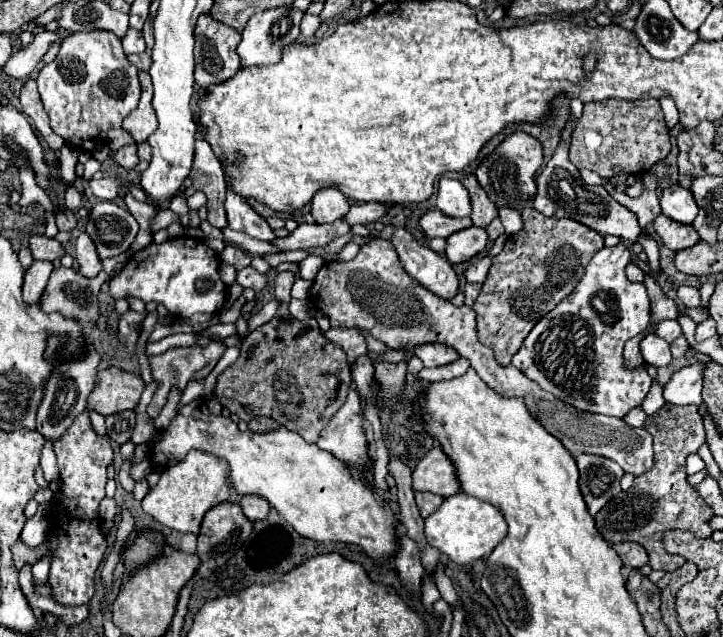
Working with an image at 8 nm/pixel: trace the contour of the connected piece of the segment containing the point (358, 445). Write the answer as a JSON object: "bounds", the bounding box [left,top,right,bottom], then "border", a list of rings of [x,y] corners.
{"bounds":[317,389,373,487],"border":[[[357,389],[349,391],[349,397],[345,401],[345,405],[331,417],[331,421],[327,423],[327,427],[321,431],[321,437],[317,439],[317,445],[325,451],[331,451],[337,459],[341,459],[367,487],[371,487],[371,479],[369,473],[373,469],[373,459],[369,455],[369,443],[367,443],[367,433],[365,433],[365,419],[363,419],[363,411],[361,411],[361,397],[357,393]]]}

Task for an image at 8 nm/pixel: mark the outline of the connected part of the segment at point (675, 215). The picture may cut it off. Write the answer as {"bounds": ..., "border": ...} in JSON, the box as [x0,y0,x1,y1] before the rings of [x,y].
{"bounds":[661,185,699,223],"border":[[[669,185],[661,191],[661,213],[679,223],[693,223],[699,209],[693,201],[693,193],[681,185]]]}

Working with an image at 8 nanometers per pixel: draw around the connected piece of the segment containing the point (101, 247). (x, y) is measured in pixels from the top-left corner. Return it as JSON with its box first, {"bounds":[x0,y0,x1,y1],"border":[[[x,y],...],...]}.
{"bounds":[85,201,139,259],"border":[[[113,201],[97,203],[91,209],[85,227],[85,233],[93,239],[101,259],[125,253],[131,247],[137,231],[139,223],[135,221],[135,217],[125,207]]]}

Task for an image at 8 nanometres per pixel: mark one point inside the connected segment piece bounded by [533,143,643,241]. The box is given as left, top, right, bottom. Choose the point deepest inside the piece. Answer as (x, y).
(561, 192)

